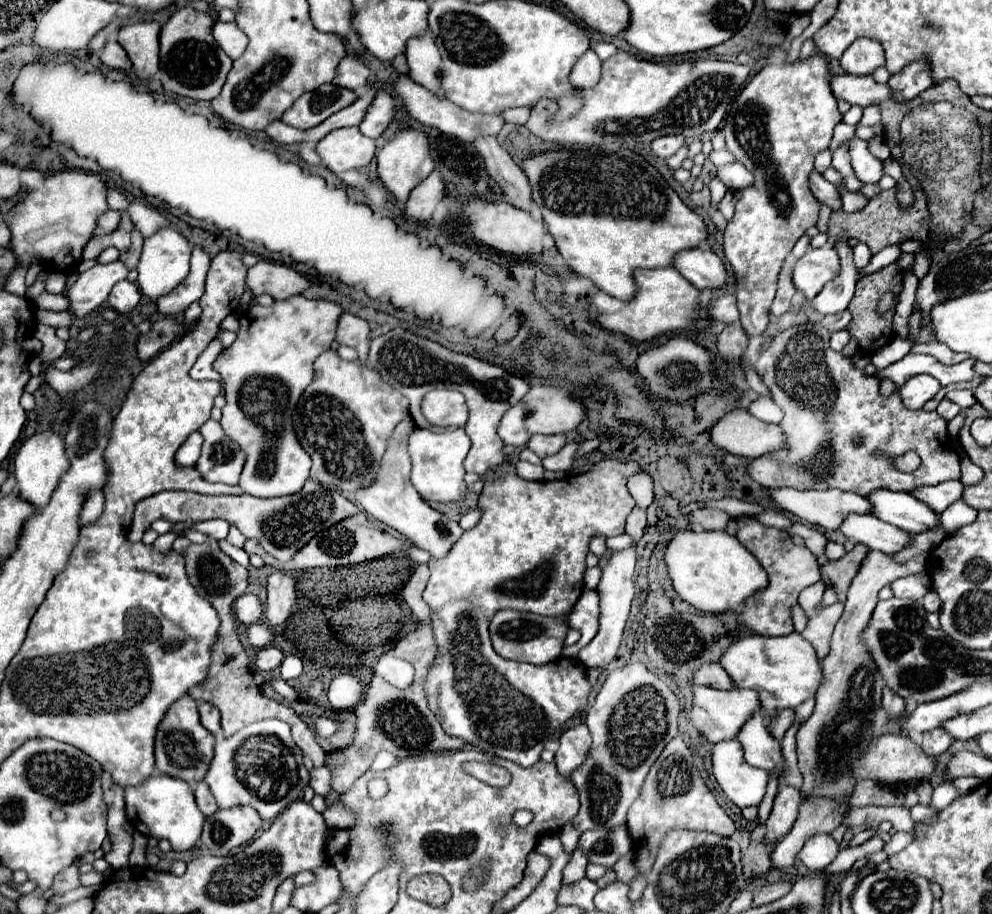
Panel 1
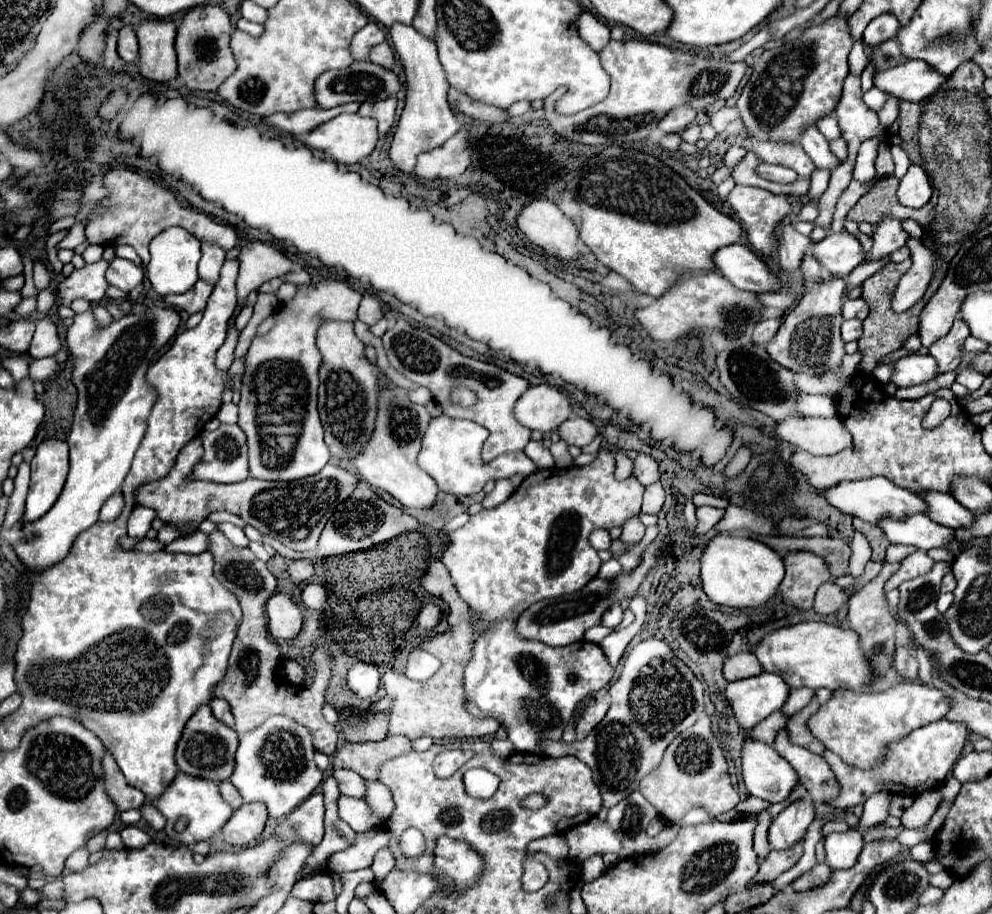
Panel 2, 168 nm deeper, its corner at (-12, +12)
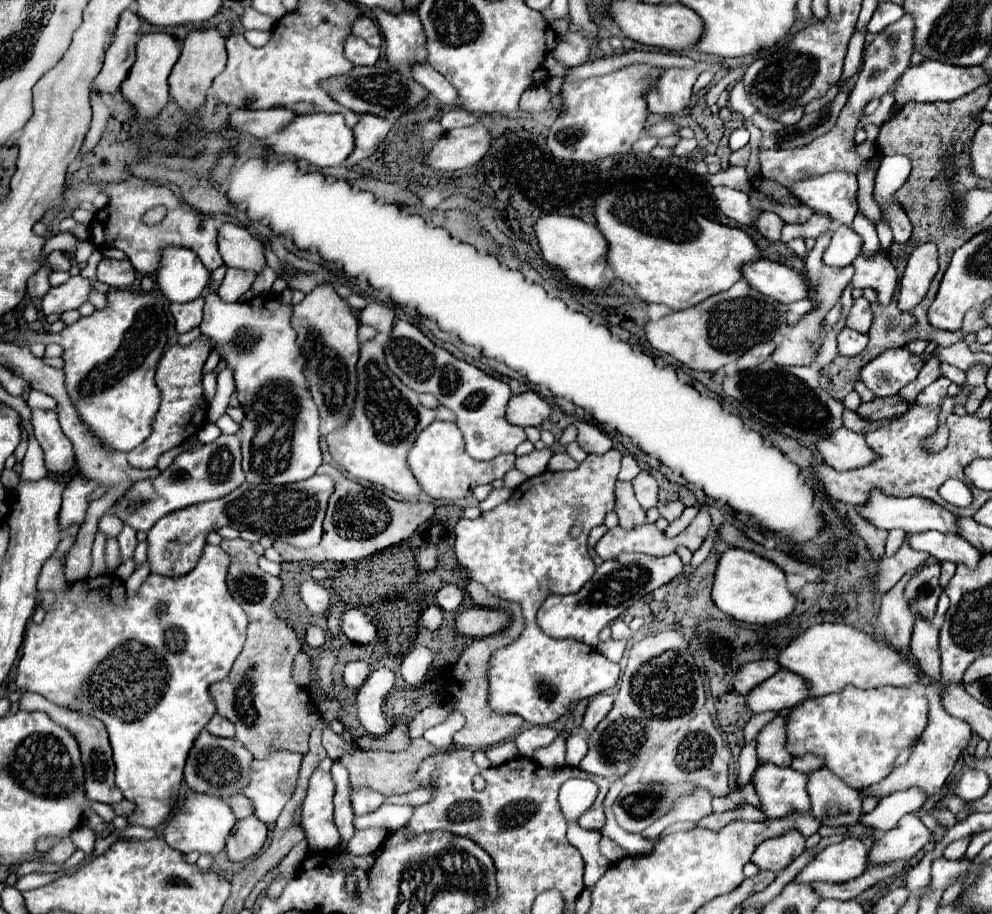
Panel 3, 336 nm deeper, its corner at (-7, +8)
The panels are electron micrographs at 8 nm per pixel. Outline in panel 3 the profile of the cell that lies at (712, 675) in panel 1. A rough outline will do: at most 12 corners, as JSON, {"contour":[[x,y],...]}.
{"contour":[[757,660],[741,666],[733,688],[747,694],[767,680],[779,666],[775,660]]}

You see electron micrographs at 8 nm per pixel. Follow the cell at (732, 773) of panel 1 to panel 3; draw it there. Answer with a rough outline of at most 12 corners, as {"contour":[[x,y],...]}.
{"contour":[[765,762],[751,782],[767,818],[811,808],[803,772]]}

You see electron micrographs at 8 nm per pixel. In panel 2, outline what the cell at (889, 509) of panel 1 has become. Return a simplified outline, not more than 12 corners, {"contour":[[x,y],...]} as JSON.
{"contour":[[924,492],[928,518],[958,530],[976,522],[950,494]]}

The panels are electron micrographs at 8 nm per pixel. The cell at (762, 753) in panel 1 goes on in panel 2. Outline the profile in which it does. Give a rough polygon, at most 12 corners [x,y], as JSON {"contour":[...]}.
{"contour":[[780,730],[772,744],[800,776],[818,804],[832,802],[840,784],[828,762],[788,740]]}

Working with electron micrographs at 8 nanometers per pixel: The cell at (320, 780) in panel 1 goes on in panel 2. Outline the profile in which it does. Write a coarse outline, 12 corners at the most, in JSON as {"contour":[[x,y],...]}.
{"contour":[[334,770],[340,792],[366,796],[366,780],[352,770]]}

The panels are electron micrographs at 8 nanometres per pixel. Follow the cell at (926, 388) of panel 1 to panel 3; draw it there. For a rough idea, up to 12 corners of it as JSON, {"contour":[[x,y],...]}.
{"contour":[[893,348],[861,370],[875,396],[895,396],[913,382],[923,358]]}

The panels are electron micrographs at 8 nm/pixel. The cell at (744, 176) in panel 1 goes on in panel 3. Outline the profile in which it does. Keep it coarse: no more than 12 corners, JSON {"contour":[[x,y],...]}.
{"contour":[[845,170],[791,182],[803,204],[851,226],[857,178]]}

